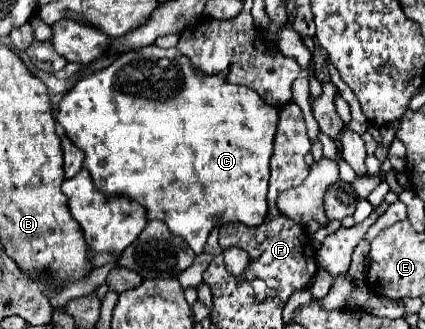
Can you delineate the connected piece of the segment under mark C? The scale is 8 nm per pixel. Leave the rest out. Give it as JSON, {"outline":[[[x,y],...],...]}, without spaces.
{"outline":[[[152,44],[152,46],[146,46],[136,52],[126,52],[126,54],[118,56],[108,68],[82,78],[60,100],[60,122],[58,124],[64,128],[66,136],[84,152],[84,168],[90,170],[90,176],[100,192],[104,192],[108,196],[126,196],[126,198],[138,202],[142,208],[146,208],[148,220],[166,222],[170,232],[176,236],[182,236],[196,254],[204,252],[206,238],[208,238],[208,232],[212,230],[212,226],[228,224],[228,222],[242,222],[246,226],[258,226],[258,224],[262,224],[262,220],[266,216],[266,192],[268,192],[268,178],[270,178],[268,160],[272,156],[272,142],[274,142],[276,124],[278,124],[278,108],[266,106],[266,102],[262,102],[262,98],[258,98],[258,94],[254,94],[254,90],[250,90],[246,86],[230,84],[226,78],[222,78],[222,74],[212,74],[212,76],[204,74],[202,70],[188,64],[188,58],[178,54],[176,48],[164,50],[164,48],[158,48],[156,44]]]}

